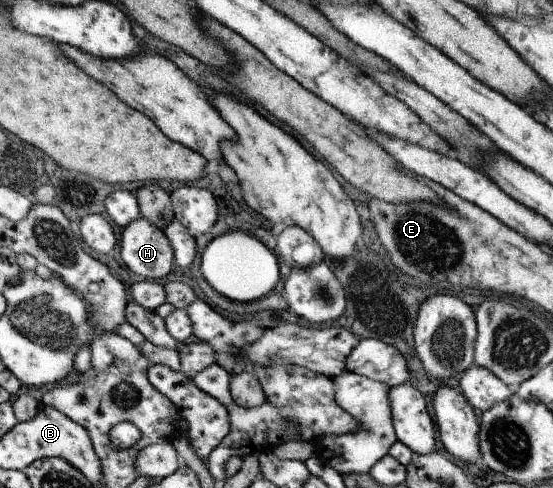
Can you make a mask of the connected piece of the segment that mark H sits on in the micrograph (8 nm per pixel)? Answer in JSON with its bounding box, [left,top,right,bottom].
[120,217,174,280]

